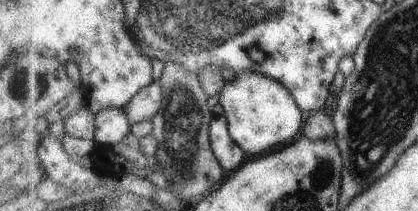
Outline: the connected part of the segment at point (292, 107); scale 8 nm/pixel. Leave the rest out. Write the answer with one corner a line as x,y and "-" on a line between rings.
257,72
235,75
231,82
226,82
219,103
224,107
230,136
242,147
248,159
264,156
269,151
276,152
279,147
291,144
301,133
299,127
307,117
287,86

